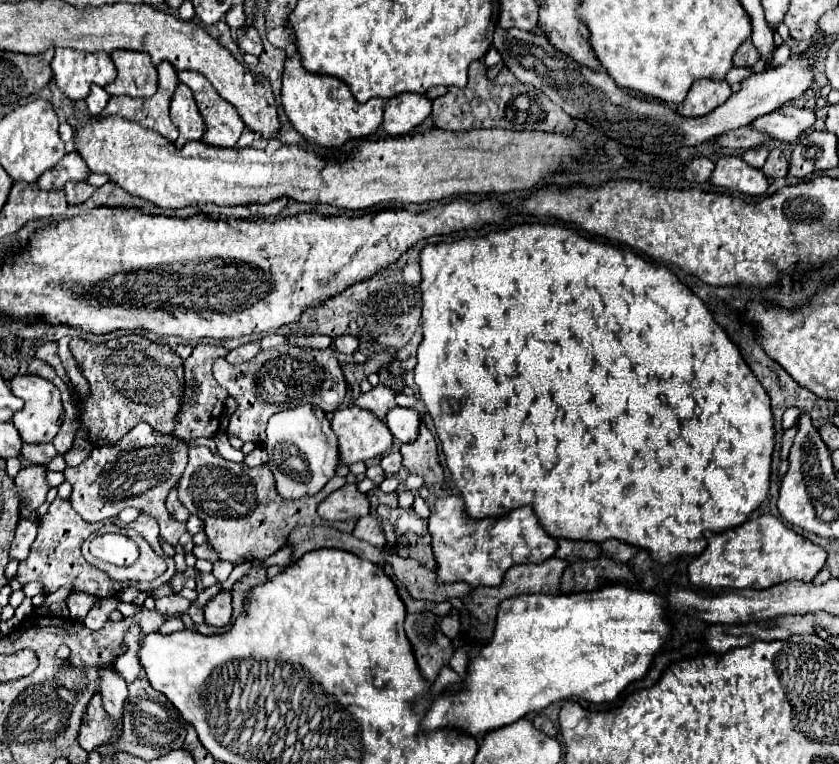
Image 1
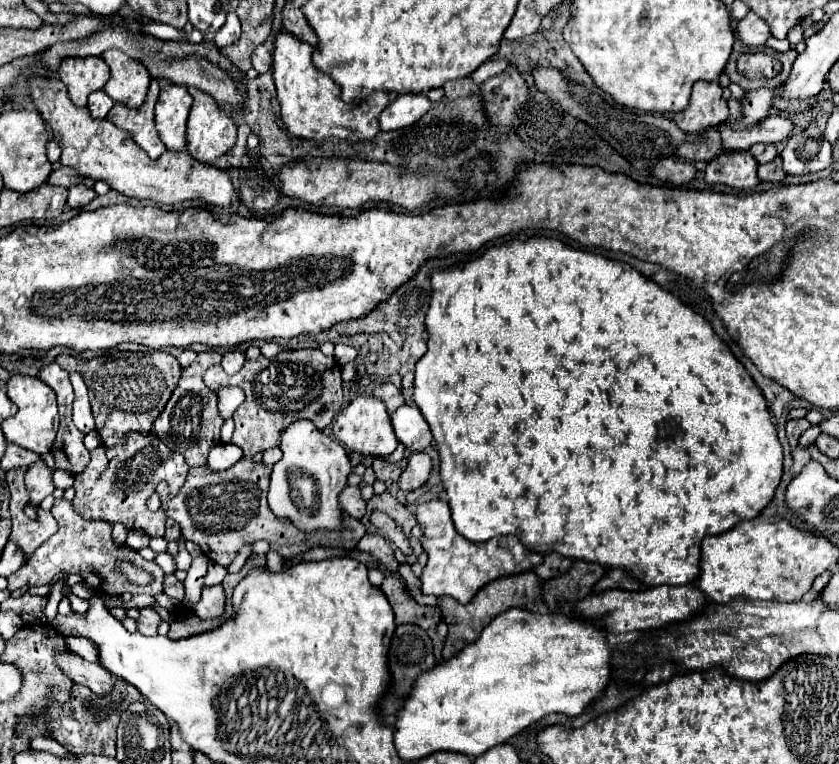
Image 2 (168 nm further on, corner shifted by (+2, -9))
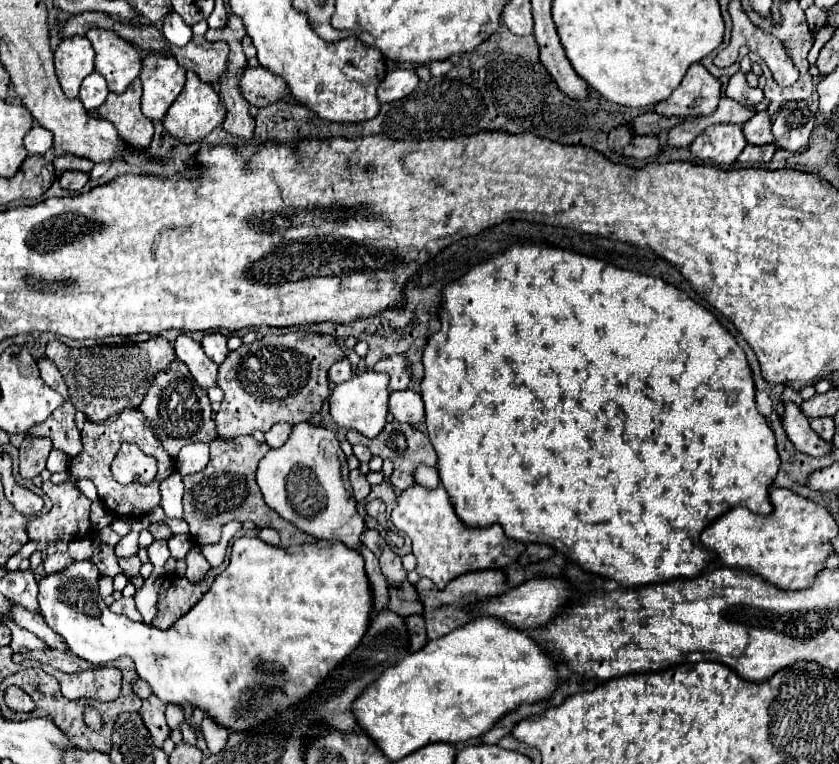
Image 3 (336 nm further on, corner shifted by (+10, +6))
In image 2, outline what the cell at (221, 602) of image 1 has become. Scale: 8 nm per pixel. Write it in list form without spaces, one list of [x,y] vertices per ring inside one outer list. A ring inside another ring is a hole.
[[[212,585],[202,589],[202,597],[194,607],[194,613],[200,619],[214,619],[224,613],[224,591],[222,585]]]

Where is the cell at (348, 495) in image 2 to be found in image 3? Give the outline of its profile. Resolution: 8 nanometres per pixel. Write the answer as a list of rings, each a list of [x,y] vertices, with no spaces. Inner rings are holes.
[[[350,470],[350,476],[348,476],[350,484],[352,484],[352,492],[354,492],[354,500],[360,502],[368,496],[370,492],[370,484],[366,482],[366,476],[360,474],[360,470]]]

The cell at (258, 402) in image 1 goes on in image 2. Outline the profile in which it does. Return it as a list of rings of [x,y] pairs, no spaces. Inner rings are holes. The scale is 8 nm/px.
[[[284,349],[272,359],[258,357],[256,361],[246,361],[234,375],[228,375],[220,369],[220,365],[214,365],[206,371],[206,383],[212,391],[221,386],[234,386],[246,393],[244,403],[234,413],[236,429],[230,439],[230,443],[244,451],[246,459],[252,459],[258,451],[276,447],[284,427],[298,419],[308,419],[324,431],[342,407],[340,365],[334,357],[326,357],[320,349]]]

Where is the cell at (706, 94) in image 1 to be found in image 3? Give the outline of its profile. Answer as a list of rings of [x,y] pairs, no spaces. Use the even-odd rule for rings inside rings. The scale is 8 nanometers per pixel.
[[[692,64],[680,88],[676,88],[668,100],[656,104],[654,110],[660,116],[690,118],[712,114],[718,108],[718,102],[720,82],[702,64]]]

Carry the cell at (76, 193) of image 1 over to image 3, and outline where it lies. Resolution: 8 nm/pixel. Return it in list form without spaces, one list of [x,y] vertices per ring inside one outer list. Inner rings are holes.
[[[72,170],[70,172],[62,172],[58,182],[68,192],[80,192],[84,188],[84,184],[88,182],[88,174],[84,174],[84,172],[72,172]]]

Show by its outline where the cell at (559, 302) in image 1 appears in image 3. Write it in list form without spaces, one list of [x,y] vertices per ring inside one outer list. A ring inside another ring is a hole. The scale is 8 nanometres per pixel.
[[[516,242],[512,246],[508,246],[504,252],[472,266],[464,276],[460,276],[458,280],[450,282],[444,292],[442,292],[442,302],[440,302],[440,310],[438,310],[438,318],[440,318],[440,330],[436,334],[432,334],[428,338],[428,344],[424,346],[422,352],[422,364],[424,364],[424,378],[420,382],[420,394],[426,406],[426,426],[428,426],[428,436],[430,442],[438,454],[438,474],[440,474],[440,482],[446,488],[450,502],[458,514],[458,518],[472,528],[484,528],[490,524],[500,524],[506,532],[506,536],[522,540],[522,542],[542,542],[542,544],[550,544],[554,548],[558,548],[560,552],[564,552],[570,560],[582,564],[584,570],[606,576],[616,580],[620,586],[648,586],[648,584],[658,584],[658,582],[668,582],[668,580],[676,580],[676,578],[694,578],[698,576],[710,562],[712,562],[712,554],[708,550],[702,550],[700,544],[700,534],[702,530],[714,522],[714,518],[722,516],[724,512],[728,512],[734,506],[746,506],[748,510],[756,512],[756,514],[768,514],[770,512],[770,504],[768,504],[768,488],[772,484],[772,480],[776,478],[778,472],[778,452],[776,452],[776,440],[774,440],[774,432],[768,426],[766,418],[762,414],[758,414],[756,410],[756,402],[754,402],[754,382],[750,376],[750,366],[746,362],[746,356],[742,352],[742,348],[736,344],[734,336],[714,318],[712,312],[708,312],[706,308],[702,308],[700,304],[696,304],[686,292],[674,288],[672,284],[666,284],[662,278],[654,278],[654,276],[646,276],[646,274],[638,274],[638,272],[628,272],[622,268],[616,268],[610,262],[604,262],[600,258],[588,256],[588,254],[580,254],[574,250],[564,250],[564,248],[556,248],[544,242]]]

